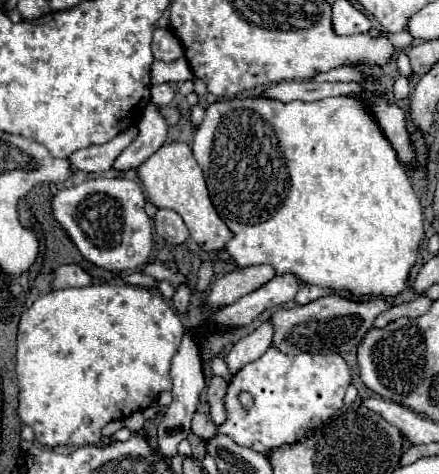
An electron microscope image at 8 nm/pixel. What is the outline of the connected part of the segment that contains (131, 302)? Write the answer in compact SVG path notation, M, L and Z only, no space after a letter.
M109 283L92 284L86 288L64 288L64 290L52 290L44 296L40 296L26 312L22 312L20 316L20 324L18 324L18 334L16 334L16 374L18 374L18 416L20 422L30 426L34 430L36 440L46 446L46 448L54 448L54 446L88 446L88 444L96 444L100 442L102 434L100 430L112 422L112 420L124 420L134 412L140 412L144 408L148 408L152 402L156 402L158 394L164 390L172 388L172 378L170 378L170 364L174 354L180 348L180 340L184 336L184 326L178 318L178 314L166 304L166 300L148 290L148 288L140 288L140 286L132 286L128 284L114 285Z

